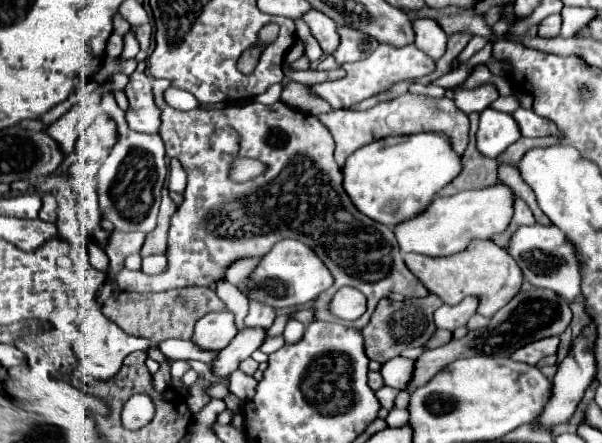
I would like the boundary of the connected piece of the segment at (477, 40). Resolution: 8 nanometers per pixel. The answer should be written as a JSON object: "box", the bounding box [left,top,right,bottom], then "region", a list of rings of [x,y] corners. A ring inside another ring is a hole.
{"box":[458,36,488,62],"region":[[[479,36],[473,37],[470,42],[466,45],[463,51],[458,55],[458,60],[461,62],[467,61],[472,55],[474,55],[478,50],[481,50],[488,42],[485,38]]]}

